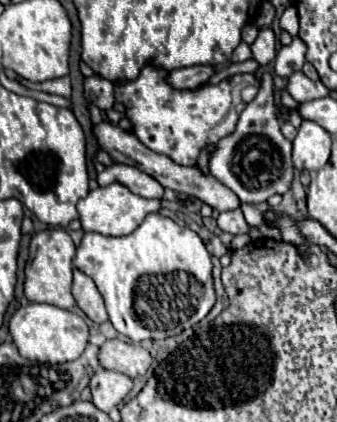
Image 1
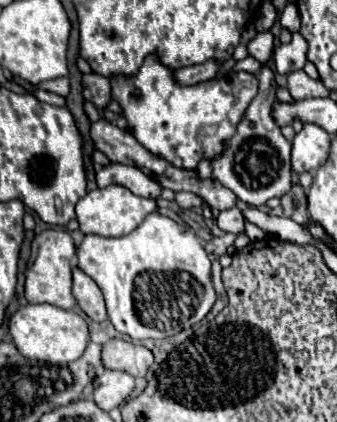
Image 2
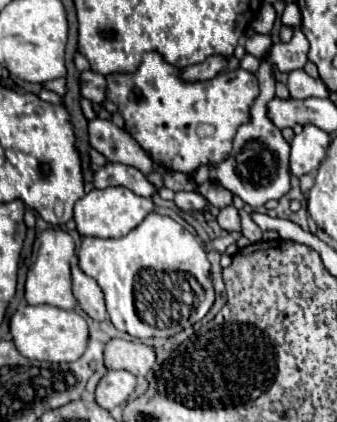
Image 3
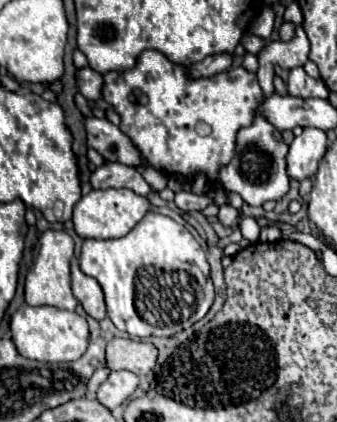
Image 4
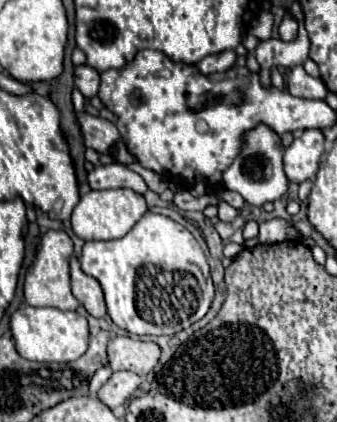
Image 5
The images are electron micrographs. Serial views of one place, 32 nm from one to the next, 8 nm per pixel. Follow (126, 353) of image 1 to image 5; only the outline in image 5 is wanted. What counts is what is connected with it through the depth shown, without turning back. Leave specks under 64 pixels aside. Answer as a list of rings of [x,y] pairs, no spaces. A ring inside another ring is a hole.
[[[116,336],[108,342],[108,366],[112,370],[130,370],[138,376],[152,372],[160,358],[160,348],[154,342]]]

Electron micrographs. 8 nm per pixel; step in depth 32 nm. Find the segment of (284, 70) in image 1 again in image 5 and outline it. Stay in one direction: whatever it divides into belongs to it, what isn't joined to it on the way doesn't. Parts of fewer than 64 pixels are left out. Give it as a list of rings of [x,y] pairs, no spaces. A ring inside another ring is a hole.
[[[299,23],[298,35],[291,42],[284,40],[262,40],[254,52],[260,66],[292,66],[302,65],[309,58],[310,40],[304,26]]]

